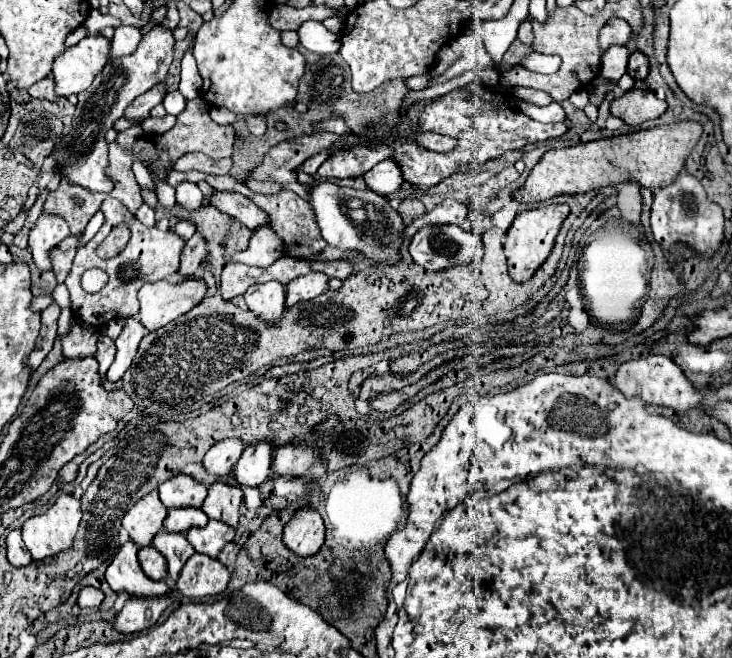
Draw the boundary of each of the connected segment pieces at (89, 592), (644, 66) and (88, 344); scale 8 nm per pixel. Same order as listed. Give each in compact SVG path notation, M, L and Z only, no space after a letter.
M85 587L81 591L83 591L83 593L79 593L79 607L81 609L97 609L105 599L105 593L101 589Z
M633 51L631 57L629 57L629 63L627 63L627 73L635 79L635 81L641 81L647 77L649 73L649 61L643 53L639 51Z
M75 321L71 333L67 337L61 337L63 355L69 359L93 357L97 351L97 339L99 339L99 333L93 333L91 329L87 329Z

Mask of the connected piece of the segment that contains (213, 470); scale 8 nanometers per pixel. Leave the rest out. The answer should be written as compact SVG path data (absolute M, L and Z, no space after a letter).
M223 439L219 443L215 443L205 455L203 455L203 467L209 475L221 477L231 473L231 469L235 467L237 459L241 457L245 445L239 439Z

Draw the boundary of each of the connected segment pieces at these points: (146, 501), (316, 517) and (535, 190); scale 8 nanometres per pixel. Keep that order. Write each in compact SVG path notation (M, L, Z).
M151 491L125 513L123 527L137 547L147 547L151 545L153 535L157 535L157 531L163 529L165 515L167 509L159 501L157 491Z
M301 509L297 515L287 523L283 533L283 543L289 551L297 557L311 557L315 555L325 541L325 527L319 511L315 509Z
M687 121L687 123L653 127L623 137L591 141L577 147L551 149L533 167L525 185L511 193L511 199L517 203L537 203L557 195L565 195L565 193L577 195L577 193L597 191L601 187L619 185L625 181L635 181L647 189L667 187L683 171L685 159L689 157L691 149L697 145L701 133L703 129L699 123Z

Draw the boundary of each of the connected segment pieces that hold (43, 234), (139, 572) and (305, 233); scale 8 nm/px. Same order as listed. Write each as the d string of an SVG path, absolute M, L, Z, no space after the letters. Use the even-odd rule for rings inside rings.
M45 213L39 217L39 221L35 223L35 227L31 229L31 235L29 235L29 247L31 247L37 269L41 269L41 271L51 269L49 253L67 235L69 235L69 225L65 219L61 219L57 215L45 215Z
M127 541L119 553L115 555L115 559L111 561L111 565L107 567L105 579L109 583L109 587L115 593L127 593L131 597L161 597L167 595L171 591L171 587L161 581L153 581L149 579L143 569L139 567L137 561L137 547L133 547L131 541Z
M171 171L169 173L169 177L167 177L167 183L171 185L171 187L177 187L179 183L183 183L183 181L191 181L191 183L199 183L199 181L207 181L213 189L219 189L219 191L237 191L237 193L241 193L241 195L245 195L245 197L249 197L253 203L257 203L259 207L263 207L267 213L269 213L269 217L271 217L271 229L285 241L285 249L291 253L291 255L295 255L295 257L303 257L303 255L317 255L317 253L321 253L321 249L327 245L325 243L325 239L321 239L321 233L317 231L317 221L313 219L313 211L309 211L309 203L305 201L305 199L301 199L297 193L293 193L293 191L287 191L287 189L283 189L281 193L277 193L277 195L271 195L271 197L267 197L267 195L257 195L257 193L253 193L253 191L249 191L243 183L237 183L235 179L231 179L229 175L225 175L225 177L211 177L211 175L203 175L201 177L201 171L187 171L187 173L179 173L179 171Z

